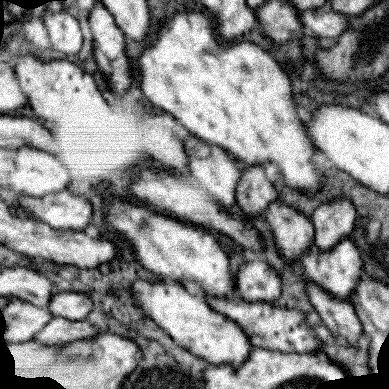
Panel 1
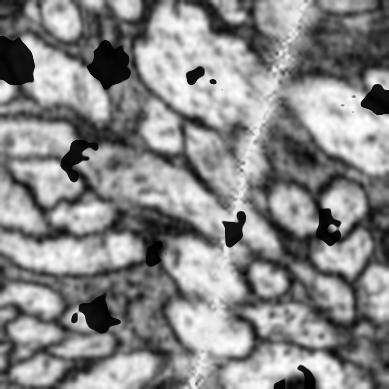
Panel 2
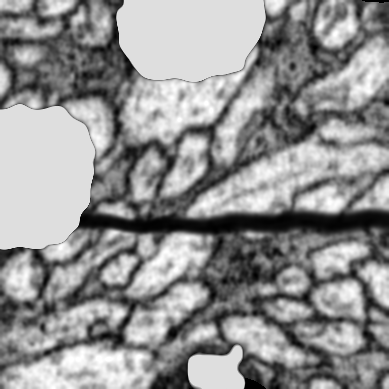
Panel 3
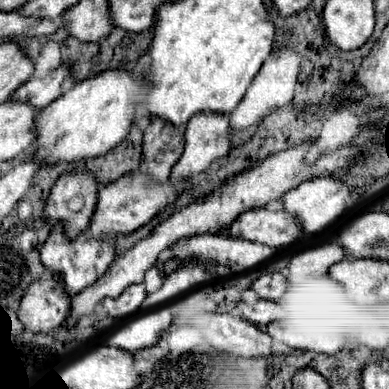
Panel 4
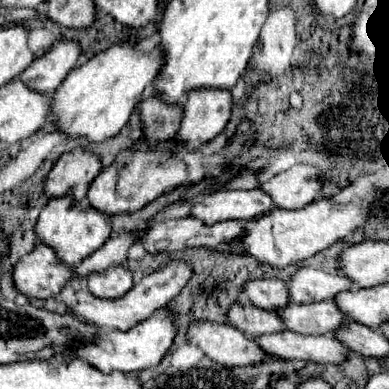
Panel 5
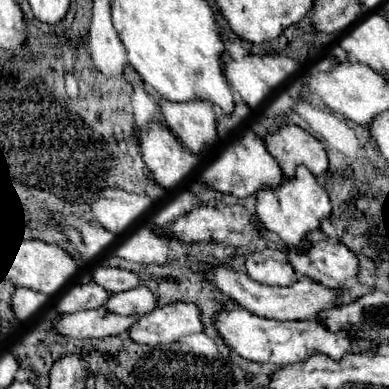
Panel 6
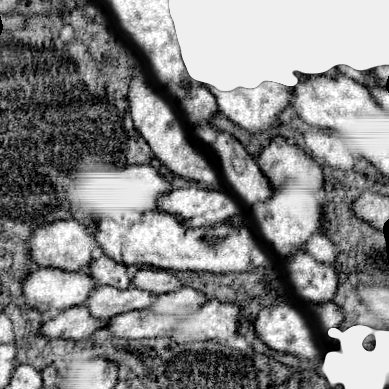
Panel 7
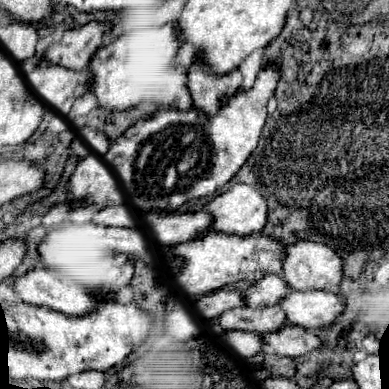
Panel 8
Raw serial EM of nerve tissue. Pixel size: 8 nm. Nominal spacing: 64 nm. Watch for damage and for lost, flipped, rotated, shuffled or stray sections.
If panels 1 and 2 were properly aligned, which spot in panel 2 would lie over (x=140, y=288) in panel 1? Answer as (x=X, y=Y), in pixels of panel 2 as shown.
(x=150, y=294)

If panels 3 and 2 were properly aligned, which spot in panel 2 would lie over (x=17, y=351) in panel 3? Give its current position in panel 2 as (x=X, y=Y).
(x=371, y=351)

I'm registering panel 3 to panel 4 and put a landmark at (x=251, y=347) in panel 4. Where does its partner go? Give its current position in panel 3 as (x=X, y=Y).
(x=260, y=344)

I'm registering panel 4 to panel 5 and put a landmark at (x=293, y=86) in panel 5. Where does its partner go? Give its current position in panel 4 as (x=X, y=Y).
(x=303, y=104)

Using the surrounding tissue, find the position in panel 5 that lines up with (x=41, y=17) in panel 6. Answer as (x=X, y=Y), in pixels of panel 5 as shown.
(x=348, y=5)

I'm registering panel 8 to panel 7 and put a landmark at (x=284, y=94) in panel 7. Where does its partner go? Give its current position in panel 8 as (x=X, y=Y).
(x=77, y=90)

